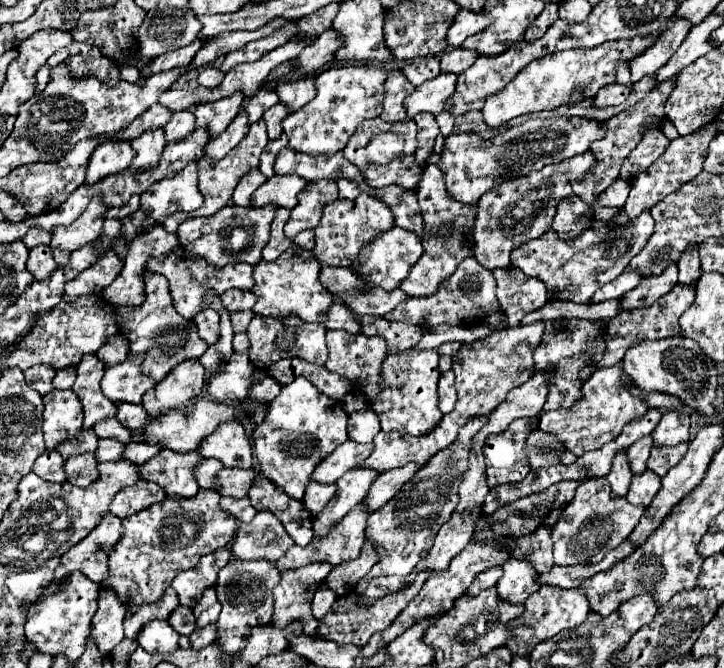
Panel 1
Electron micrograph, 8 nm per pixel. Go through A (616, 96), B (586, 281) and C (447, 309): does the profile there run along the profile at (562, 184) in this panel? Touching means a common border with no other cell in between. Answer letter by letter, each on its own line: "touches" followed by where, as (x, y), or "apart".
A: apart
B: touches (525, 242)
C: touches (481, 264)

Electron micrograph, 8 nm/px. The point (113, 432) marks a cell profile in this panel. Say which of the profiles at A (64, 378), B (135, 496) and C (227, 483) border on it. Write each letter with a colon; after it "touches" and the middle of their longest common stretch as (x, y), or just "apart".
A: apart
B: apart
C: apart

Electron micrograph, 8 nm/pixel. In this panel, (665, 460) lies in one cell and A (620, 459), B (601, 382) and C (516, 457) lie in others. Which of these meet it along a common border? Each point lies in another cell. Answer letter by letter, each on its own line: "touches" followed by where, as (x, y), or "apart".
A: apart
B: apart
C: apart

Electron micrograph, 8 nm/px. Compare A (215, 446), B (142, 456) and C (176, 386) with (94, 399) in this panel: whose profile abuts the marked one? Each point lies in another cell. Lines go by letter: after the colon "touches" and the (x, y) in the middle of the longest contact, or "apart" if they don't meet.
A: apart
B: apart
C: apart

